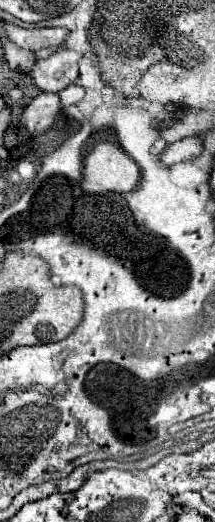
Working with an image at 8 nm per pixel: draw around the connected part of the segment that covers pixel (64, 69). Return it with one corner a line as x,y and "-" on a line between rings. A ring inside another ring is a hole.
62,49
56,51
54,55
40,59
30,75
34,77
34,83
46,91
46,93
56,93
78,79
78,63
80,63
80,53
72,49

